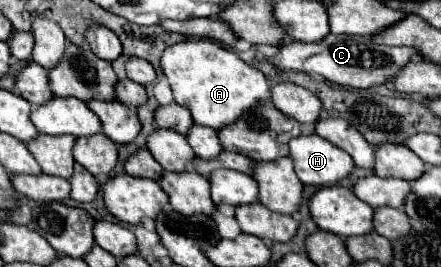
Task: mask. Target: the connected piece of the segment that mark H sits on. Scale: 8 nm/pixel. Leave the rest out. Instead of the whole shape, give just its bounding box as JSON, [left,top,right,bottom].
[289,133,355,187]

